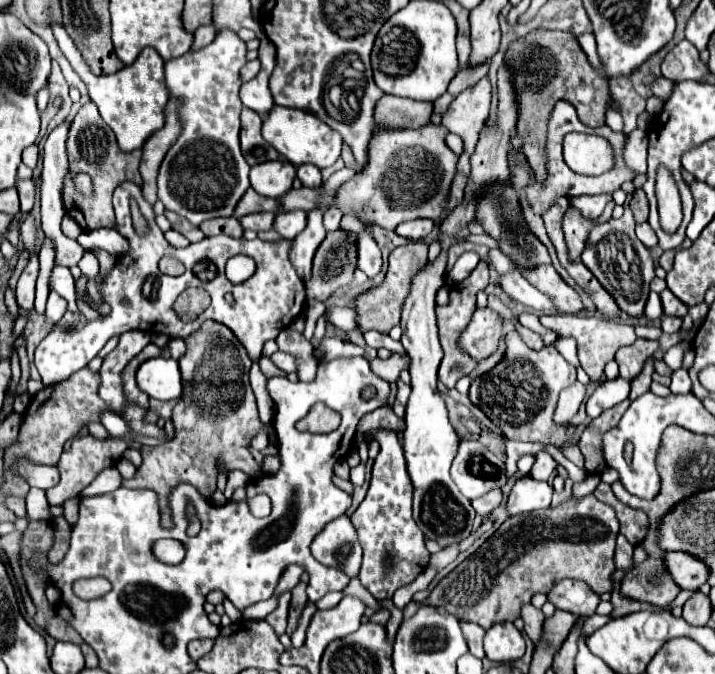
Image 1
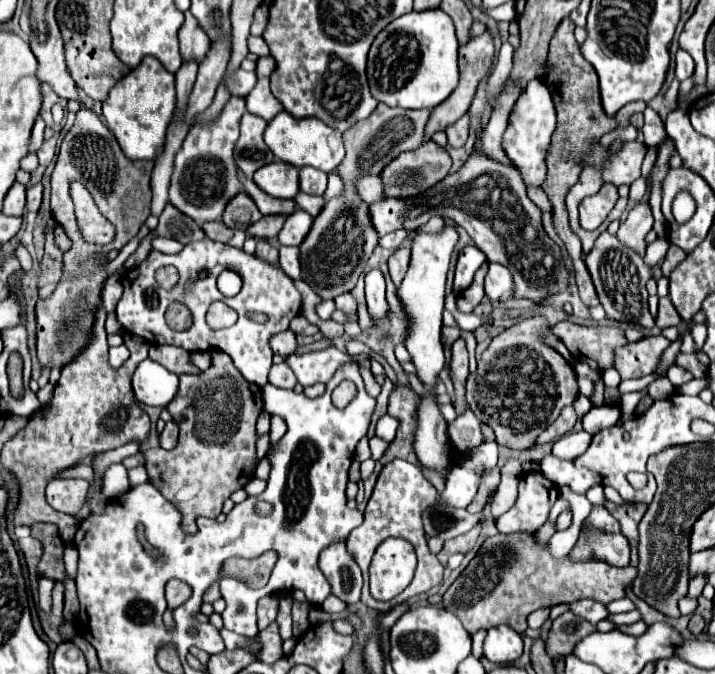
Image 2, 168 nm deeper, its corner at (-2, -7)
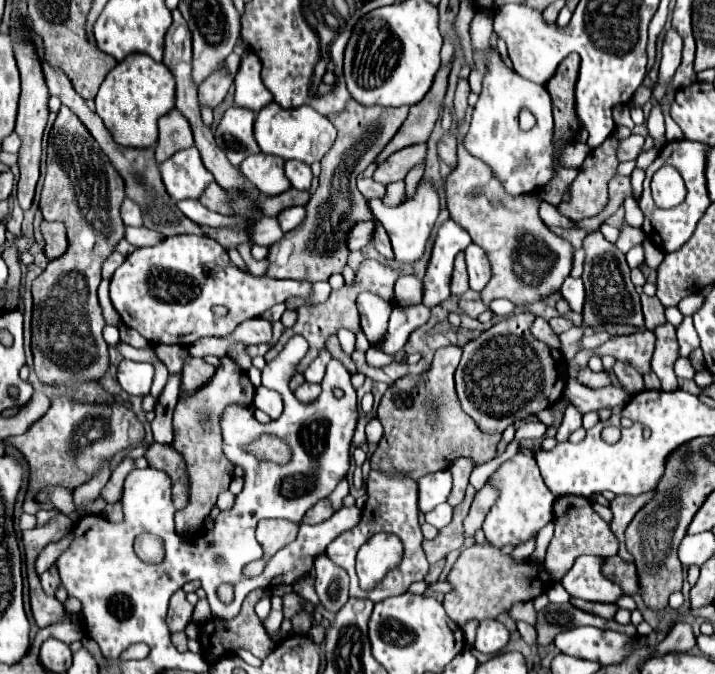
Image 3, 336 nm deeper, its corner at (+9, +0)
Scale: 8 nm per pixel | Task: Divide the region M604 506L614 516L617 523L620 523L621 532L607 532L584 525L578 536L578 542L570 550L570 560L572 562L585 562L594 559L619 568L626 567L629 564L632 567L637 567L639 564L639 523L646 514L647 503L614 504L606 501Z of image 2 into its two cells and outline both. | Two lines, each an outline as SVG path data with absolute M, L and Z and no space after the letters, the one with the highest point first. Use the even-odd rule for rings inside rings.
M605 502L605 509L614 516L617 523L620 523L621 532L628 539L631 549L630 565L637 567L639 564L639 523L647 511L647 503L631 502L627 504L614 504Z
M584 525L569 557L572 562L594 559L621 568L629 565L631 549L622 532L607 532Z

